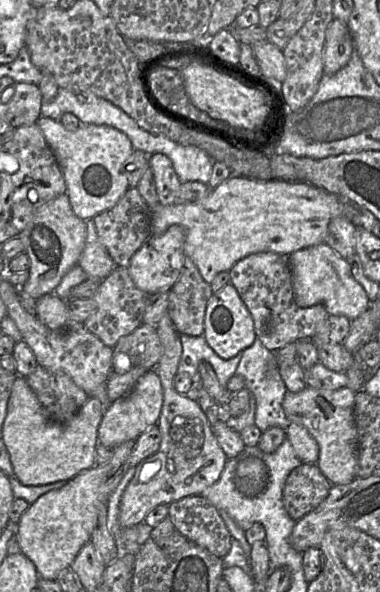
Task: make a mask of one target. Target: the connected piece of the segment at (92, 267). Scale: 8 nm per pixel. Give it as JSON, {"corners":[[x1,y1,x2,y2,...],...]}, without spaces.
{"corners":[[93,219,86,221,86,240,78,264,88,279,102,281,117,267,98,238]]}

